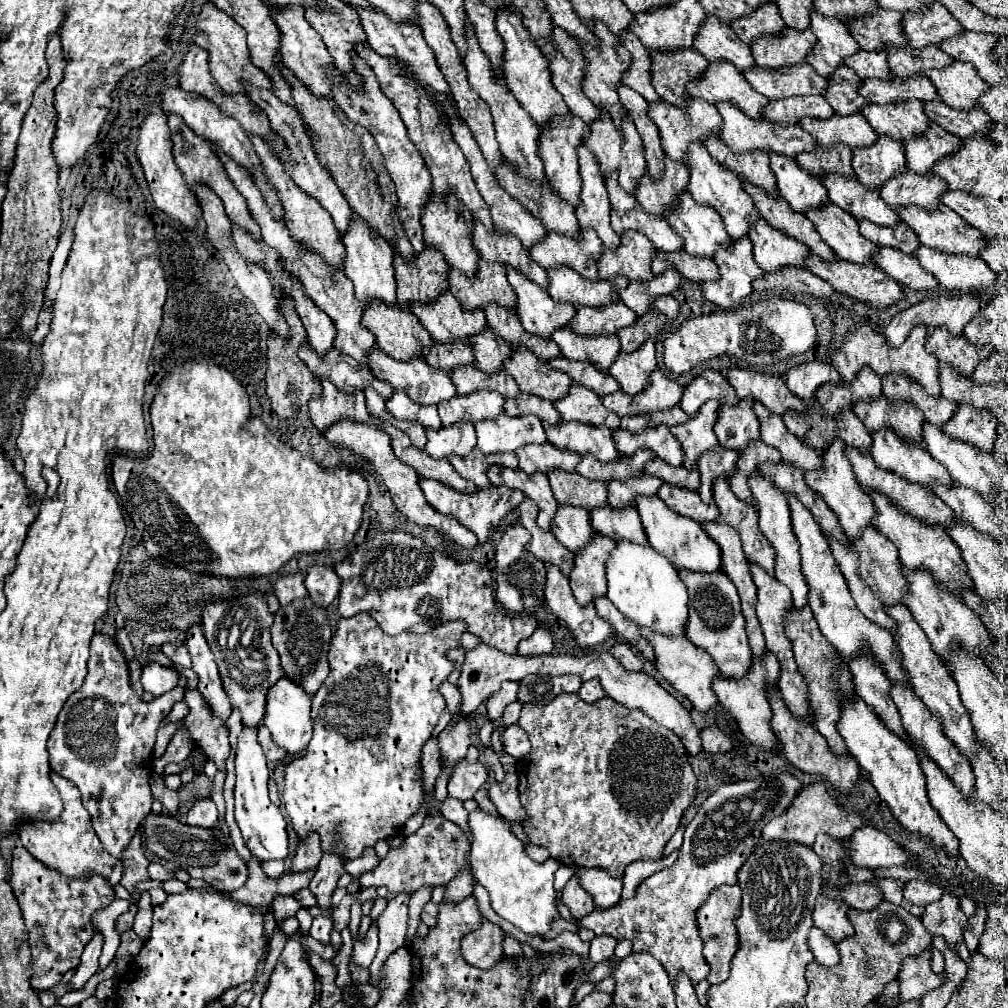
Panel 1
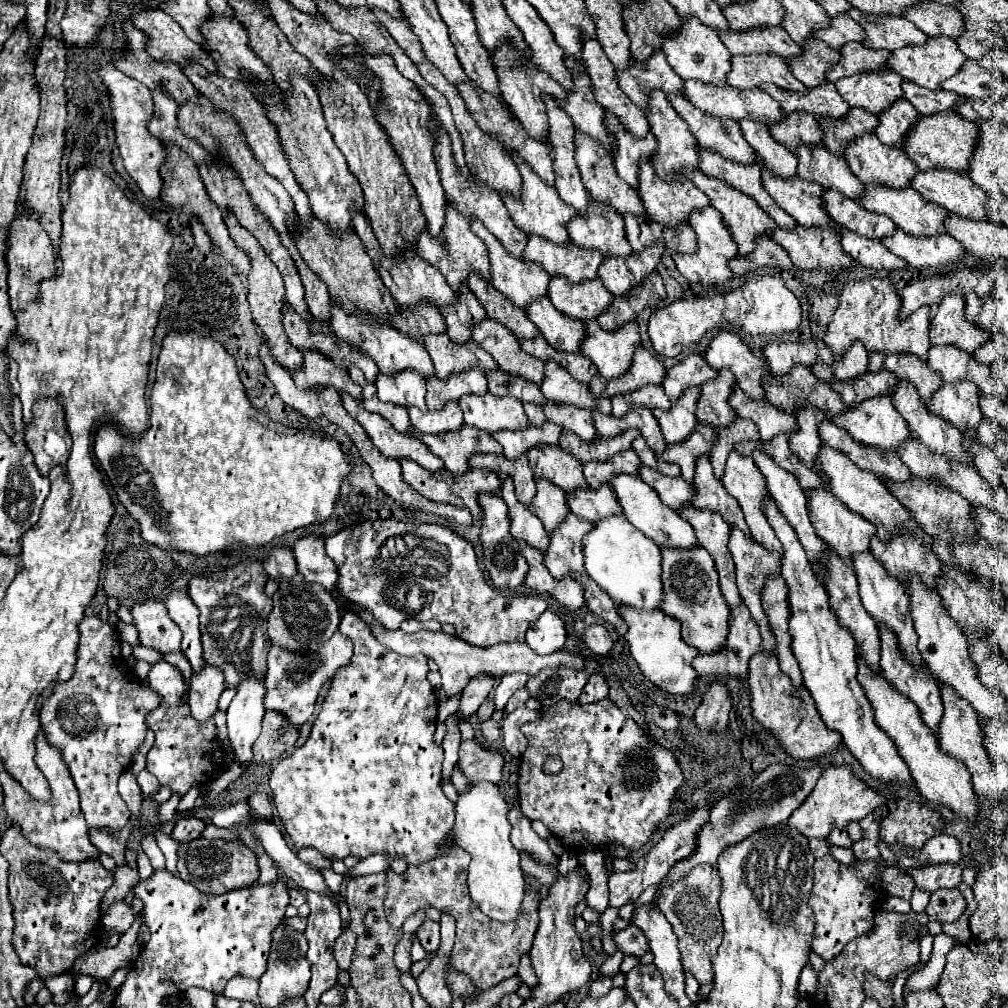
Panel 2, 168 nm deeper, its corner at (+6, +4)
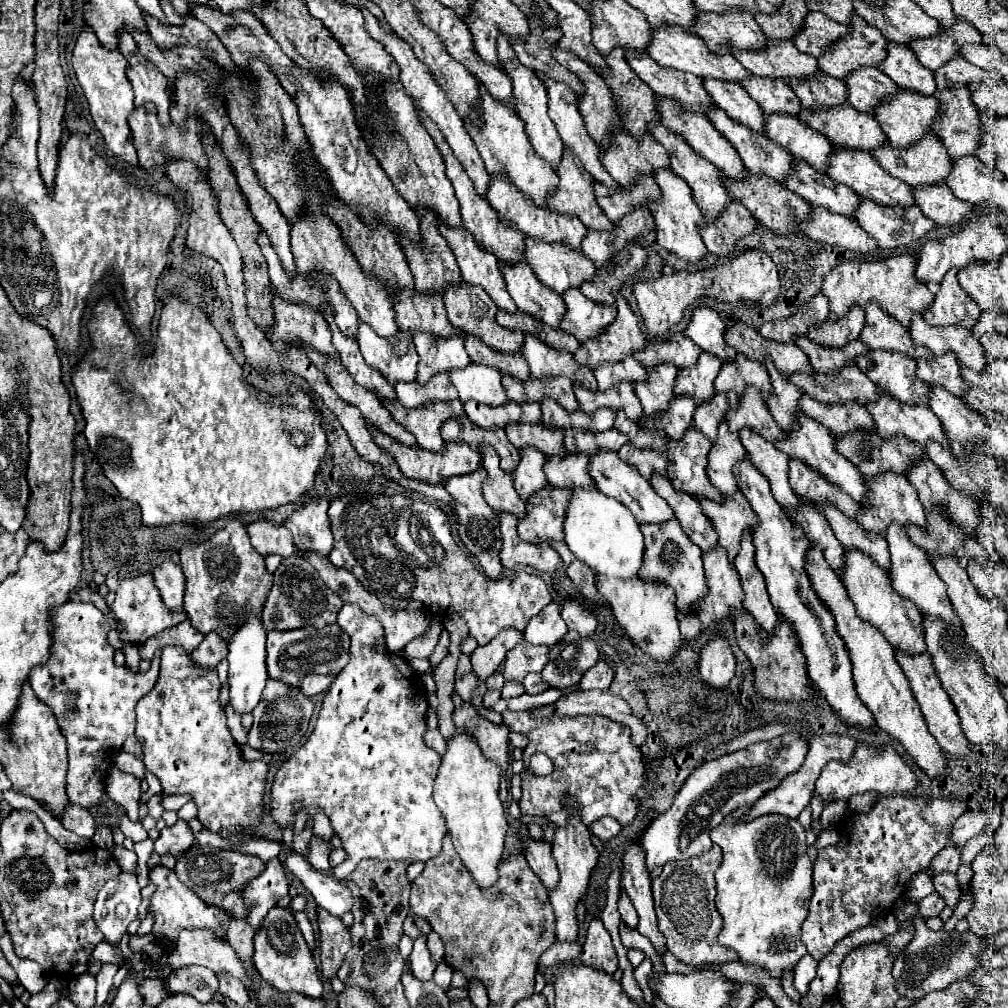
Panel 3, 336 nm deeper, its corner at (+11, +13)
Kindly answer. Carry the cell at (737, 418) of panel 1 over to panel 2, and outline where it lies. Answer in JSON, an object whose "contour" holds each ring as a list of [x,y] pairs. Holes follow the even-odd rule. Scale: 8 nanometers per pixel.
{"contour":[[[721,370],[717,378],[701,386],[701,396],[697,400],[697,420],[707,422],[713,428],[729,426],[735,420],[735,410],[729,408],[729,394],[733,390],[733,374]]]}

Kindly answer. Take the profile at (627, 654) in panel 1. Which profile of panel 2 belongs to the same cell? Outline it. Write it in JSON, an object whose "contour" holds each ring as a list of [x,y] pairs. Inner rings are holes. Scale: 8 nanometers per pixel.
{"contour":[[[593,624],[593,626],[585,628],[585,632],[581,636],[581,642],[587,650],[591,650],[593,654],[597,654],[601,658],[609,658],[611,648],[613,648],[613,640],[611,640],[609,632],[599,624]]]}

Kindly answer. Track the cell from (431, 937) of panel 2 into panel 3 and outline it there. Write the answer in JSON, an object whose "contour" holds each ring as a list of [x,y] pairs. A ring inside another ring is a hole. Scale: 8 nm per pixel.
{"contour":[[[418,935],[418,939],[414,941],[414,951],[410,955],[410,969],[414,971],[414,975],[422,981],[432,979],[432,973],[436,969],[434,959],[430,957],[430,951],[426,947],[426,935]]]}

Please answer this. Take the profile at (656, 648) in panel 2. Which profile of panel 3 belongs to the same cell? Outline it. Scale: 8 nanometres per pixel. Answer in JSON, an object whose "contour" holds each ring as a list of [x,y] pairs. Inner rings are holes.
{"contour":[[[596,577],[598,593],[604,595],[622,627],[624,635],[638,645],[646,655],[654,661],[670,663],[682,645],[682,637],[678,631],[678,607],[676,595],[664,583],[644,583],[642,579],[608,579]]]}

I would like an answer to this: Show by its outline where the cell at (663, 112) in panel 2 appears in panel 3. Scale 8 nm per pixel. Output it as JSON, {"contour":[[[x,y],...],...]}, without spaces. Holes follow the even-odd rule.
{"contour":[[[612,49],[612,55],[606,59],[606,63],[608,63],[610,71],[602,73],[602,77],[606,79],[614,97],[620,99],[620,109],[624,109],[624,113],[626,113],[626,127],[628,127],[630,135],[634,139],[642,139],[644,135],[650,133],[650,125],[660,123],[660,111],[656,107],[656,95],[646,83],[642,83],[642,79],[638,79],[636,71],[632,71],[628,61],[624,59],[624,49]]]}

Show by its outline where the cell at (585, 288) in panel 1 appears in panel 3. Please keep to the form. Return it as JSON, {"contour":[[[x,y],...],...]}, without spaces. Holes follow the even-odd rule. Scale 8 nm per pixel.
{"contour":[[[490,177],[490,191],[488,191],[488,201],[492,207],[496,207],[500,221],[508,227],[518,229],[520,233],[540,239],[544,243],[560,243],[560,245],[568,245],[572,249],[580,249],[588,229],[584,227],[584,223],[580,223],[580,219],[576,219],[574,215],[556,215],[556,211],[540,211],[540,207],[532,207],[532,203],[528,203],[528,199],[524,199],[524,195],[520,195],[520,191],[512,191],[512,187],[508,187],[508,183],[504,183],[504,179],[492,179]]]}

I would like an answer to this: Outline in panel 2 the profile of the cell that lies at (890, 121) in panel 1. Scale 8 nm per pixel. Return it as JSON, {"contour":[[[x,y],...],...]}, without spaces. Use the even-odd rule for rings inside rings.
{"contour":[[[861,72],[861,76],[845,76],[835,82],[837,92],[853,108],[865,108],[879,114],[895,100],[903,98],[901,76],[897,72]]]}

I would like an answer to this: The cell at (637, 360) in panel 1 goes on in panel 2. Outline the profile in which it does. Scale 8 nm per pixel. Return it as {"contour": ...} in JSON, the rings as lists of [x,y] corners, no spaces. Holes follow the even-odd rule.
{"contour":[[[585,320],[585,330],[581,354],[591,358],[605,378],[625,374],[631,366],[635,346],[641,344],[637,322],[629,322],[613,332],[605,332],[597,320]]]}

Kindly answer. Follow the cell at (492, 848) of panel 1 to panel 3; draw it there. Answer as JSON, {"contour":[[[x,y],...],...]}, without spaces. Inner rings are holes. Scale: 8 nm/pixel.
{"contour":[[[456,729],[456,737],[448,741],[446,757],[442,759],[436,775],[434,801],[442,811],[456,853],[480,889],[488,889],[500,879],[498,865],[506,847],[508,821],[504,817],[504,805],[498,797],[498,783],[500,769],[496,763],[486,761],[476,741]]]}

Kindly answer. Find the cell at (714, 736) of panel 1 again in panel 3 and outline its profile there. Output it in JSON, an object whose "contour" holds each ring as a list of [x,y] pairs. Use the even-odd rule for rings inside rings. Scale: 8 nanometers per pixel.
{"contour":[[[726,639],[708,641],[700,653],[700,681],[712,689],[728,687],[734,677],[736,659],[728,647]]]}

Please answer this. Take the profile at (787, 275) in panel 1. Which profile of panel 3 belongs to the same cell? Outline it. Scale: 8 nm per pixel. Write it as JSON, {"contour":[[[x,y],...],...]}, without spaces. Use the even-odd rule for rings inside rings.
{"contour":[[[732,201],[718,221],[708,221],[702,227],[702,239],[710,253],[714,253],[720,259],[726,259],[734,255],[736,243],[742,237],[754,233],[756,227],[758,221],[750,215],[750,211],[742,203]]]}

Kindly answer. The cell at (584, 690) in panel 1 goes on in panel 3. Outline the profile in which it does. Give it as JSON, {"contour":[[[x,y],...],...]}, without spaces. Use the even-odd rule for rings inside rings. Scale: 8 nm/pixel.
{"contour":[[[598,661],[586,675],[582,675],[580,689],[608,689],[614,679],[614,671],[608,661]]]}

